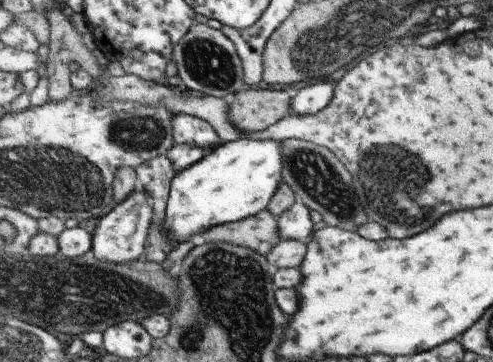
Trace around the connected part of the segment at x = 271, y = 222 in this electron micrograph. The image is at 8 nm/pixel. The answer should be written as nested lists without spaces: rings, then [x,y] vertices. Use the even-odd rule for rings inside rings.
[[[268,209],[239,222],[214,226],[201,234],[207,242],[241,245],[268,254],[282,241],[279,218]]]

